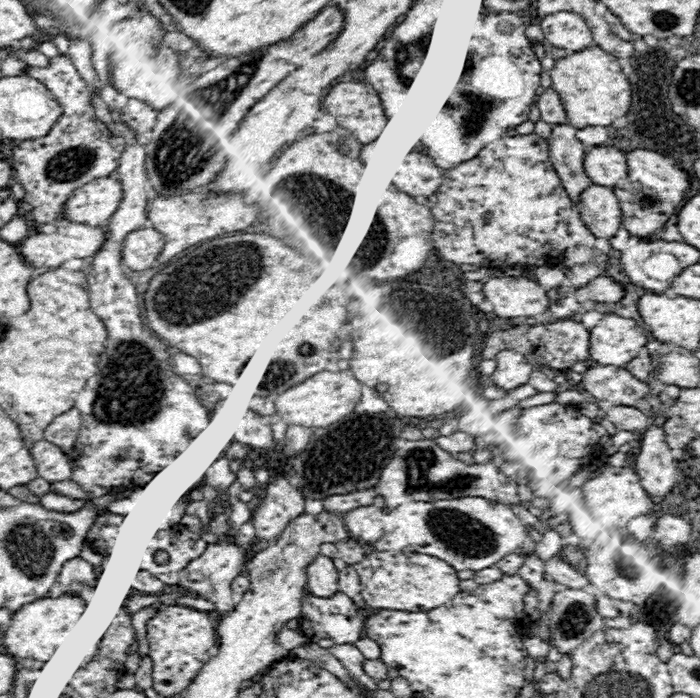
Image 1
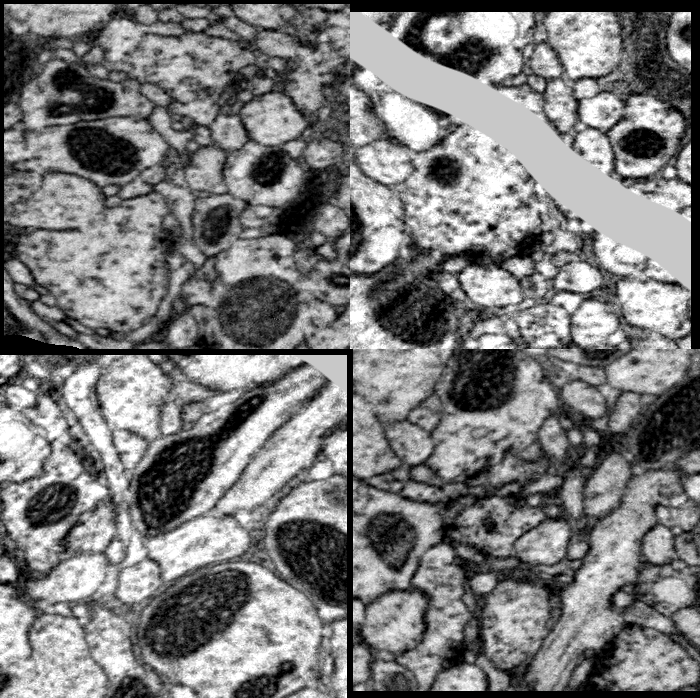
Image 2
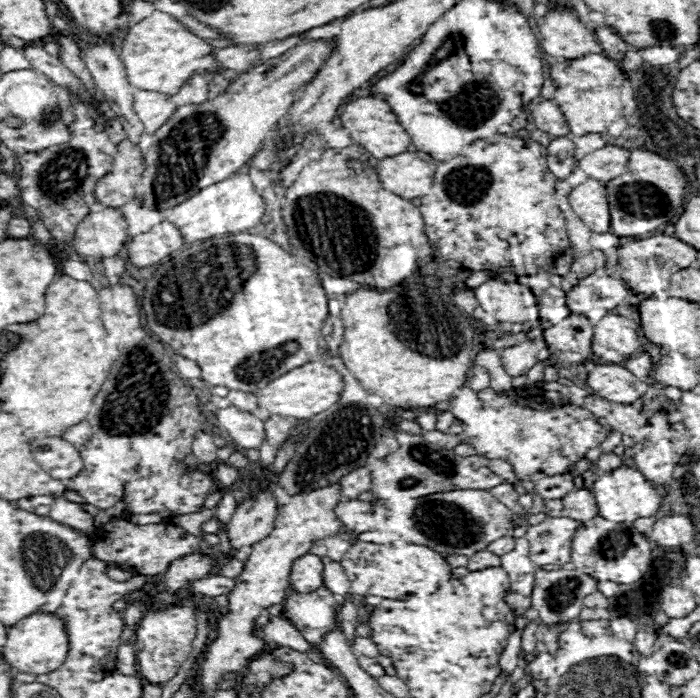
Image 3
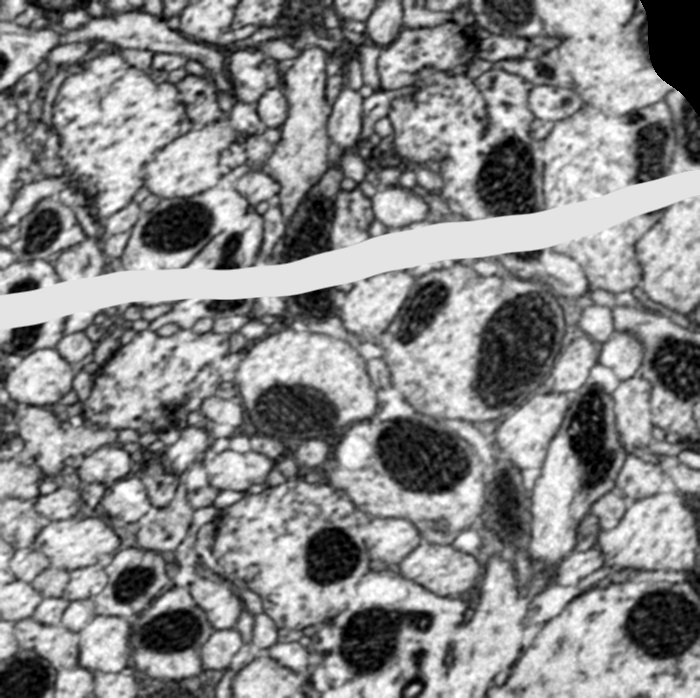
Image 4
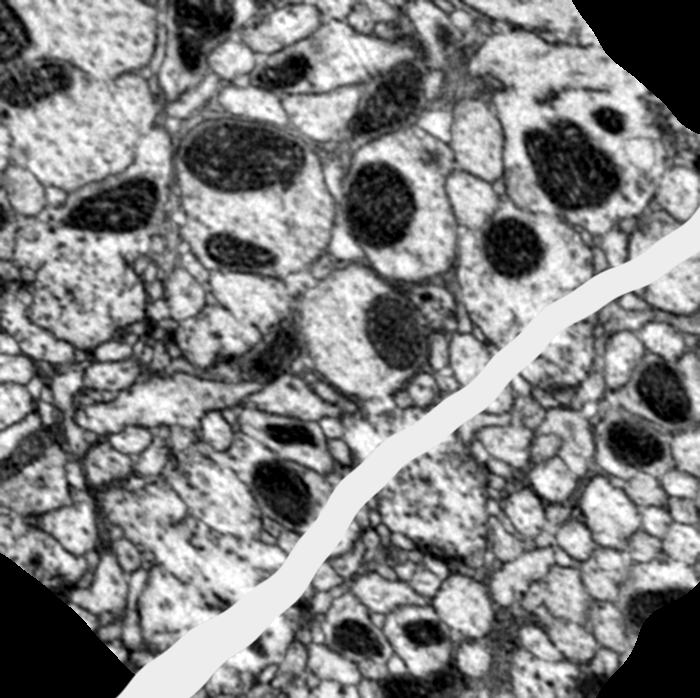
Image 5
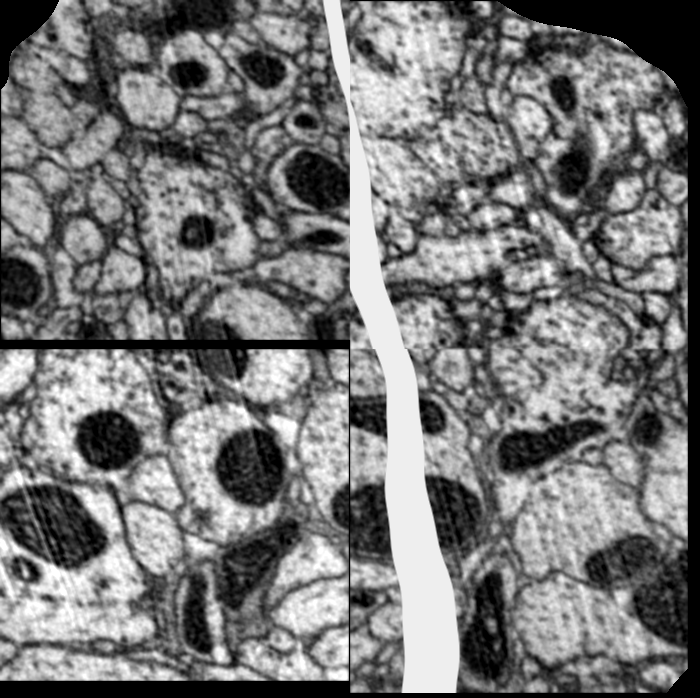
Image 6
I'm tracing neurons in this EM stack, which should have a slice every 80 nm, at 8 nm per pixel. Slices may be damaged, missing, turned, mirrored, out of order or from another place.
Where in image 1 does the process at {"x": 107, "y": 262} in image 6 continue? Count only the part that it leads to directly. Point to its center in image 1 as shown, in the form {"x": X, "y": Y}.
{"x": 513, "y": 370}

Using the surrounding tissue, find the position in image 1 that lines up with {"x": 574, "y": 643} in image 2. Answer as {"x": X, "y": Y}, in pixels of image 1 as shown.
{"x": 237, "y": 674}

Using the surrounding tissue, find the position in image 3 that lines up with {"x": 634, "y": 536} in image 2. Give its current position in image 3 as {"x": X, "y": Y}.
{"x": 283, "y": 560}

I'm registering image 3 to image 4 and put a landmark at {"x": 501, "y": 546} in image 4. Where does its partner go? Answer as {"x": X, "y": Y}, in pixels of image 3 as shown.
{"x": 311, "y": 119}

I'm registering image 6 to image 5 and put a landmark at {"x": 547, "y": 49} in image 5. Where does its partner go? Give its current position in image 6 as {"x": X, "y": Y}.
{"x": 99, "y": 631}

